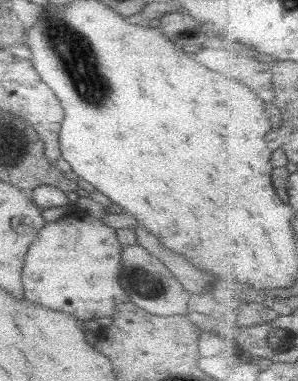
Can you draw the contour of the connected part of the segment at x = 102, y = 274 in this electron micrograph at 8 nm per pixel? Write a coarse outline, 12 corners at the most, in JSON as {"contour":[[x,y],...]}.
{"contour":[[98,215],[45,222],[24,298],[79,320],[129,301],[115,229]]}

